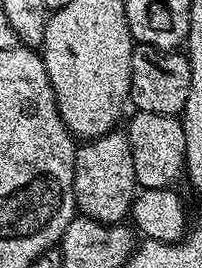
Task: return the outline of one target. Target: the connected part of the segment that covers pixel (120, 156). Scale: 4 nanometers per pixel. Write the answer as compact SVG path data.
M113 131L85 140L76 150L72 164L74 199L83 216L101 221L103 225L119 225L132 212L138 186L134 175L134 155L130 155L127 132Z

